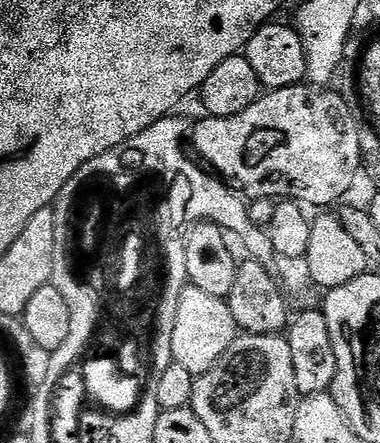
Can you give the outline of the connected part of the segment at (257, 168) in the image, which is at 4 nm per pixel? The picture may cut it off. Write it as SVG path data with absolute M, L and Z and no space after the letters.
M301 83L265 92L238 115L205 116L204 121L197 123L192 141L196 144L197 151L217 169L215 172L229 182L237 181L249 193L249 198L287 199L304 207L335 206L347 198L344 196L351 191L356 173L358 177L362 166L358 147L358 118L338 94L327 93L328 91L324 87Z

